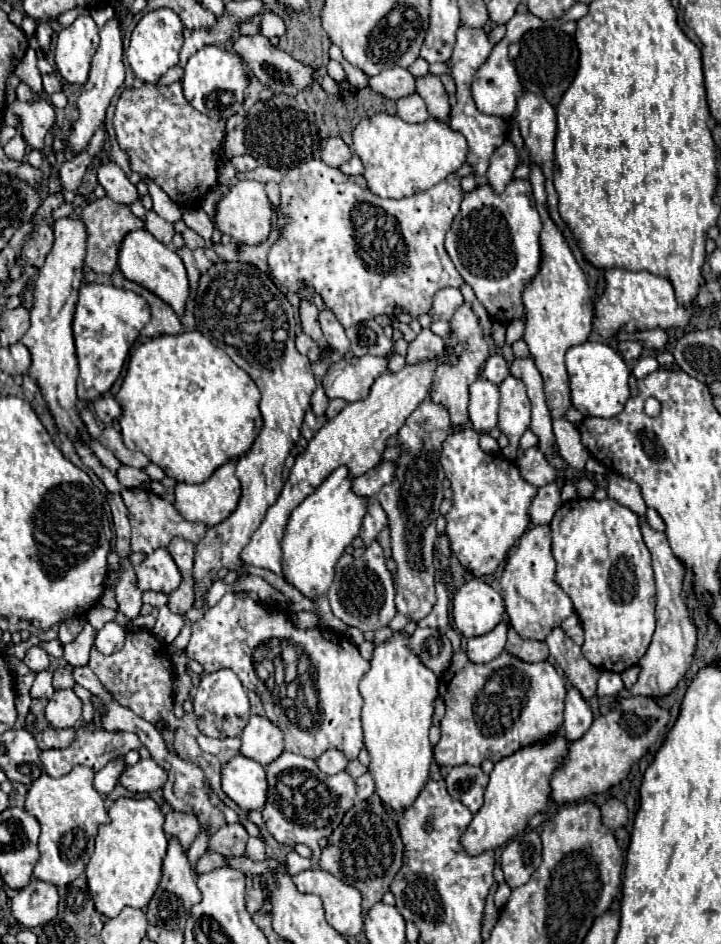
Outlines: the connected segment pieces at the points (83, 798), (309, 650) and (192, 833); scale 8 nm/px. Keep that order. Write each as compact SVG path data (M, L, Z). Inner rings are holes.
M75 766L69 774L61 778L51 778L41 774L29 788L25 810L35 816L41 824L41 836L38 849L41 852L39 862L35 864L35 878L51 882L55 886L67 886L79 874L83 874L91 854L89 844L95 842L97 828L109 822L107 810L103 806L101 794L93 786L95 772L91 768Z
M227 592L227 594L219 600L217 606L209 608L201 620L193 622L193 636L191 636L185 652L187 652L189 658L197 660L197 662L203 666L203 672L207 672L207 674L209 674L209 672L223 670L223 668L233 670L233 672L239 676L241 684L243 684L247 690L253 690L253 692L261 698L261 702L263 702L263 706L265 706L265 716L267 716L269 720L273 720L273 722L283 730L283 734L285 734L285 750L295 752L295 754L301 754L301 756L307 756L307 758L319 758L323 752L327 752L327 750L331 750L331 748L343 750L349 760L353 760L353 758L359 756L359 752L361 752L361 748L363 748L363 730L361 730L361 706L363 706L363 698L359 696L359 680L361 680L363 674L367 672L369 662L361 658L357 646L351 644L351 640L349 640L347 636L329 634L327 630L299 630L299 628L291 622L289 612L283 612L283 610L277 610L277 608L267 606L267 604L263 604L263 602L257 602L257 600L253 600L253 598L245 596L245 594ZM285 656L297 658L297 660L295 660L295 672L293 672L295 676L287 676L289 670L287 670L287 666L285 666ZM299 692L303 692L303 698L305 698L301 704L299 704L299 700L297 700L297 694L299 694Z
M171 810L171 812L165 814L165 826L163 826L163 830L165 830L167 836L179 838L181 846L183 846L185 850L189 850L189 846L193 844L195 836L197 836L199 830L201 830L201 824L199 824L199 820L197 820L195 816L191 816L191 814L183 814L183 812Z

